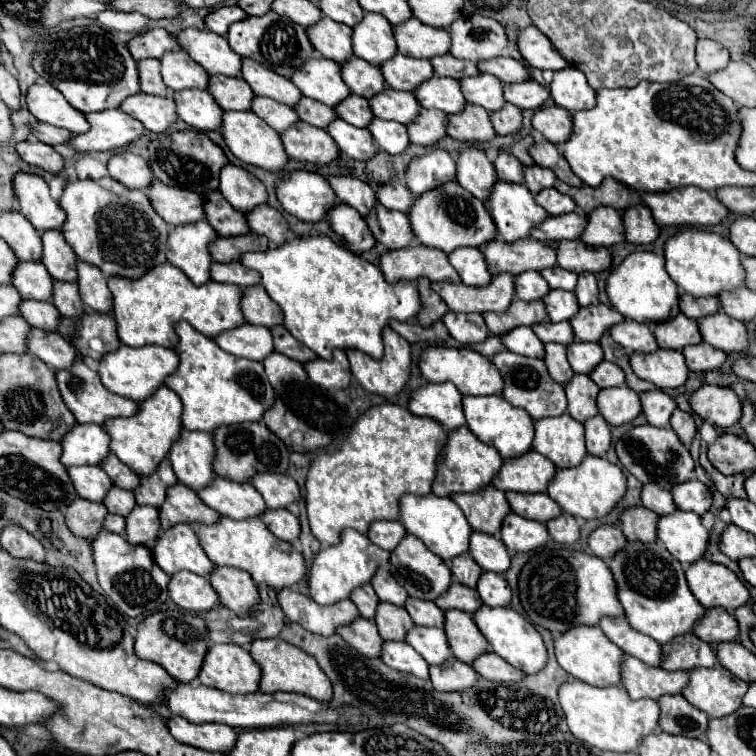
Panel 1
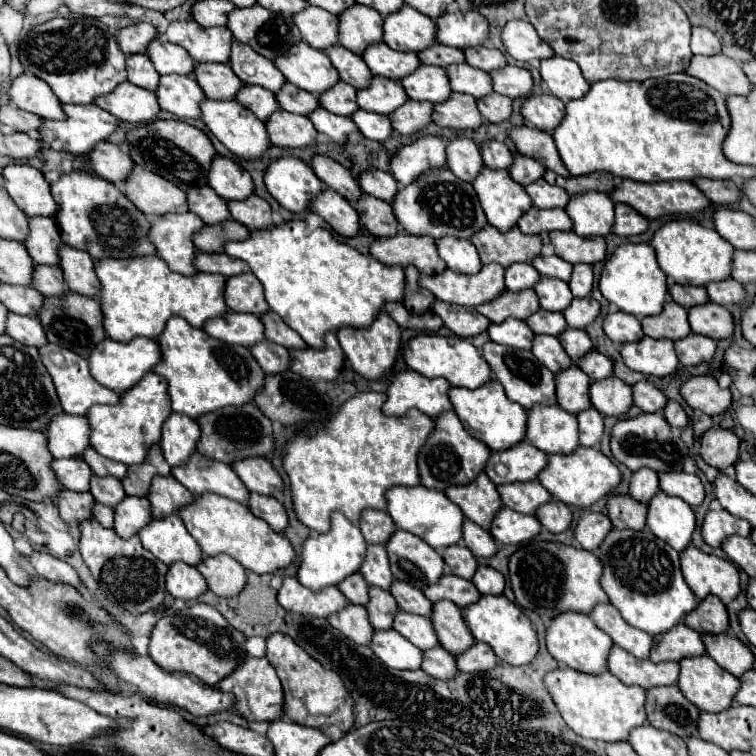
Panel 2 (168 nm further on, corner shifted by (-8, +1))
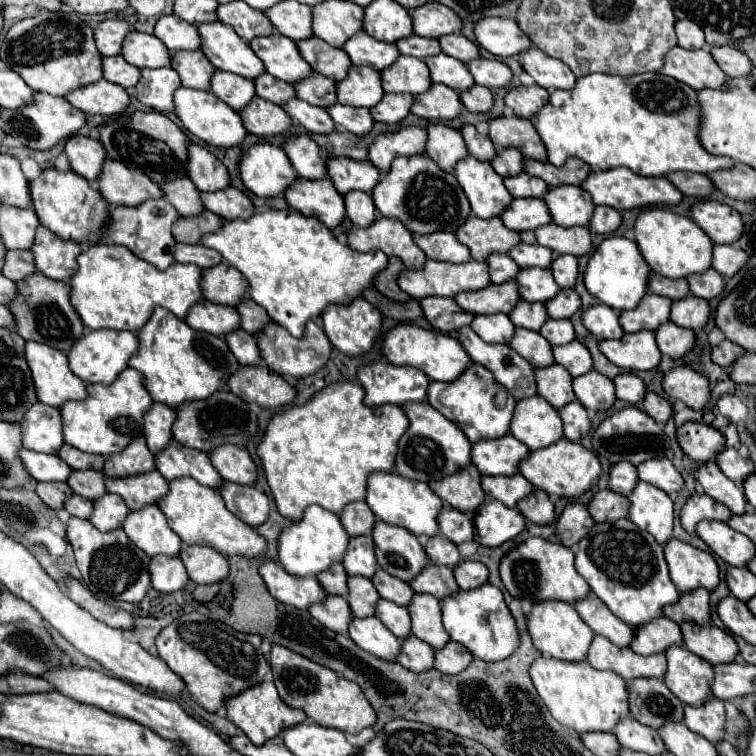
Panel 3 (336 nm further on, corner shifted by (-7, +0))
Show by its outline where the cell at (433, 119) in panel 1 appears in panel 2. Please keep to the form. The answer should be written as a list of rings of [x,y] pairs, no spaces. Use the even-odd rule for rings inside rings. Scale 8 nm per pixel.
[[[408,99],[404,105],[400,105],[396,111],[388,115],[392,129],[402,135],[414,135],[428,123],[432,123],[432,103],[428,101],[412,101]]]

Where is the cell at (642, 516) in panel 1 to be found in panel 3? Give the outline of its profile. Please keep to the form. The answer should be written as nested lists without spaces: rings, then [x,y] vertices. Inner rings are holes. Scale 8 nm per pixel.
[[[599,490],[589,502],[589,512],[597,522],[617,522],[619,518],[627,518],[627,508],[629,508],[629,498],[615,494],[613,490]]]

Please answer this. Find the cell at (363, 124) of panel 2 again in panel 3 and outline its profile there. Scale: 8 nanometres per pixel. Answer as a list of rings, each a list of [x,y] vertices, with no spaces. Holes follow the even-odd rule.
[[[335,104],[335,106],[329,106],[327,108],[329,116],[333,118],[333,122],[351,132],[351,134],[369,134],[371,128],[373,128],[373,118],[371,118],[371,112],[367,108],[355,108],[355,106],[343,106],[343,104]]]

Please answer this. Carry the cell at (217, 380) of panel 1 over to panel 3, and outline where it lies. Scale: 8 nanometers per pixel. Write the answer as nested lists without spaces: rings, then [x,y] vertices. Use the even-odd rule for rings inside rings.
[[[157,308],[137,336],[141,346],[137,356],[129,360],[129,366],[143,374],[151,398],[171,408],[177,408],[183,402],[209,398],[227,386],[227,378],[239,370],[239,362],[231,354],[225,338],[193,330],[185,320],[175,318],[169,310]]]

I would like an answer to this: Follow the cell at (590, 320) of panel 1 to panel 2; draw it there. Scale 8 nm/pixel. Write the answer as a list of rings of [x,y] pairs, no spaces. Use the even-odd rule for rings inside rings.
[[[592,297],[572,299],[572,303],[562,311],[568,327],[576,327],[576,329],[586,329],[586,325],[590,325],[598,313],[600,313],[600,305]]]

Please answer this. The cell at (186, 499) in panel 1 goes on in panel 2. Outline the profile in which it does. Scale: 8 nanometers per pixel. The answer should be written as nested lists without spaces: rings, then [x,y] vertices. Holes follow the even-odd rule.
[[[156,475],[150,483],[150,489],[146,493],[146,499],[150,501],[152,507],[152,517],[166,517],[178,511],[178,507],[192,503],[192,493],[188,489],[184,489],[184,485],[180,485],[174,477],[162,477]]]

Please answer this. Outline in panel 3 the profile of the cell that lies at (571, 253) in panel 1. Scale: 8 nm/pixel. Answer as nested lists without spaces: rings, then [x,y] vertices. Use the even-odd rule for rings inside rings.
[[[557,224],[541,226],[535,230],[537,242],[551,248],[555,254],[573,254],[585,256],[591,252],[591,232],[589,228],[563,228]]]

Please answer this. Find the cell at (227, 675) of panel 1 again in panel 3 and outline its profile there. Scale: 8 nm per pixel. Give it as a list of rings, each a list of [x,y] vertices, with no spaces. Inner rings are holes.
[[[273,682],[255,684],[255,686],[251,686],[251,688],[243,690],[243,694],[237,694],[237,696],[227,698],[225,708],[227,708],[227,720],[231,720],[239,730],[243,730],[245,736],[247,736],[251,742],[255,742],[255,744],[263,744],[265,740],[277,736],[283,728],[301,724],[301,722],[305,720],[305,712],[303,712],[303,710],[295,710],[295,708],[287,706],[287,704],[279,698],[279,694],[277,694]]]

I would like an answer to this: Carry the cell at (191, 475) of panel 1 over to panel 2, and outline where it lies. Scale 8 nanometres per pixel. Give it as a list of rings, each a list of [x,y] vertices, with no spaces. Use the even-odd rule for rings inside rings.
[[[170,413],[170,417],[162,425],[162,439],[160,439],[164,459],[170,465],[182,465],[184,461],[188,461],[188,455],[196,451],[198,437],[200,429],[196,421],[192,421],[184,413]]]

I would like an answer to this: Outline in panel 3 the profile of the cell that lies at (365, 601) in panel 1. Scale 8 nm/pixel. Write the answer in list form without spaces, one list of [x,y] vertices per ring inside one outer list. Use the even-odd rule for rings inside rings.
[[[333,564],[331,570],[317,576],[327,594],[337,594],[337,596],[347,596],[347,578],[349,576],[341,564]]]

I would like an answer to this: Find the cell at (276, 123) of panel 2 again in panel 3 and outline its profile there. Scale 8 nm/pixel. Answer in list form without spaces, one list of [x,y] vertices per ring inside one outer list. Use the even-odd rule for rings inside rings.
[[[259,96],[239,114],[241,114],[247,130],[259,138],[289,134],[289,130],[293,126],[291,116],[287,116],[287,112],[281,106],[267,102]]]

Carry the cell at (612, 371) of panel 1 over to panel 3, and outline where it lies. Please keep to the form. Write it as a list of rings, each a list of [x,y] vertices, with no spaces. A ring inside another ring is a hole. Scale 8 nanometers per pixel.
[[[573,340],[567,346],[555,346],[553,354],[555,354],[555,362],[565,366],[571,372],[571,376],[581,376],[593,370],[591,354],[579,340]]]

